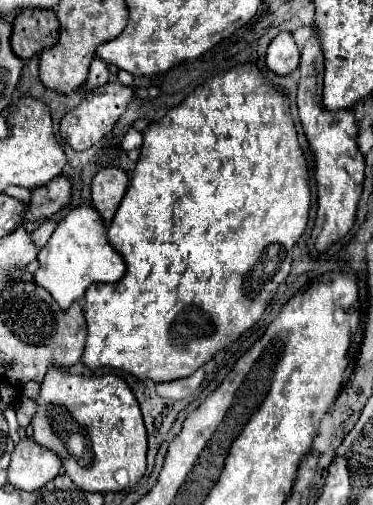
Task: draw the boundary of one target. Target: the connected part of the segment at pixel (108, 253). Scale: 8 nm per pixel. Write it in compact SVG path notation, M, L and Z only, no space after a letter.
M79 206L71 210L55 228L45 248L39 252L39 270L33 280L47 288L47 292L57 300L61 310L67 310L73 302L81 300L85 290L95 282L117 282L125 274L123 256L109 244L107 230L101 214L93 206Z

